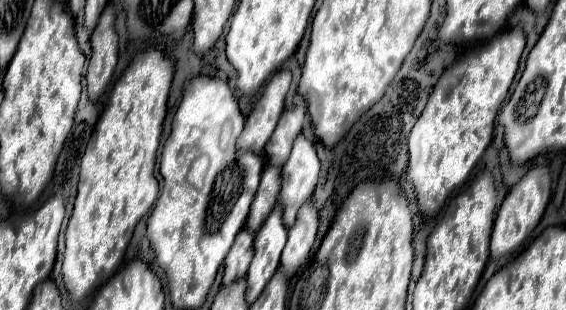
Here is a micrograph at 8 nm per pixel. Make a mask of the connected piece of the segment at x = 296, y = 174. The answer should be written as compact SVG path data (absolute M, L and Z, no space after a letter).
M299 135L293 143L287 163L283 165L283 187L281 187L279 203L285 207L285 215L283 215L285 227L291 227L291 223L295 223L295 215L299 207L307 199L311 199L313 189L317 185L319 167L321 165L313 143L307 141L303 135Z

